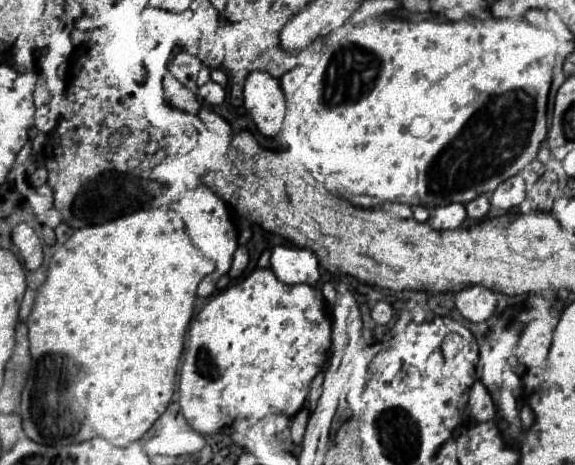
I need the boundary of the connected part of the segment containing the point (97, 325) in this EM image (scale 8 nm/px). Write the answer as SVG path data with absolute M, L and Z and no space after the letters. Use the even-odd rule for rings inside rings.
M156 207L156 209L140 209L134 213L128 213L124 217L112 219L102 225L88 225L82 229L76 229L72 237L58 245L54 259L50 261L48 277L44 285L38 289L36 303L34 303L34 313L28 319L28 337L30 337L30 353L32 353L32 369L28 383L22 393L22 427L26 431L28 439L34 439L36 443L44 445L70 445L70 443L82 443L92 437L104 437L116 447L128 447L130 443L142 439L154 421L168 409L174 391L176 391L176 371L178 371L178 359L184 349L184 335L186 329L192 321L194 315L194 301L196 301L196 291L206 275L206 267L210 261L192 247L190 237L184 233L184 223L176 211L170 207Z

